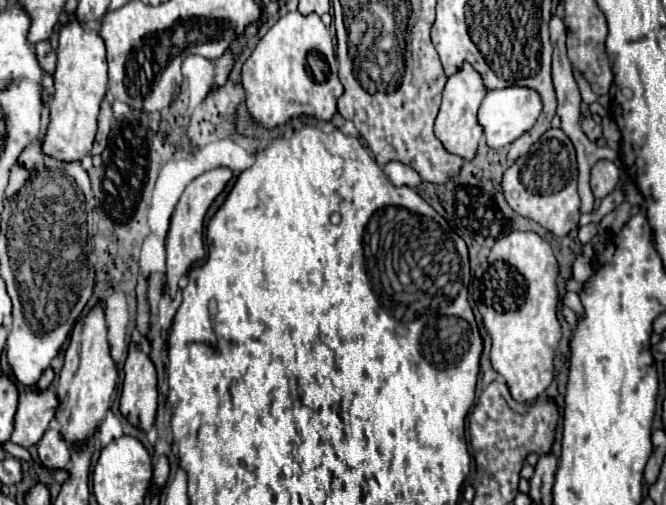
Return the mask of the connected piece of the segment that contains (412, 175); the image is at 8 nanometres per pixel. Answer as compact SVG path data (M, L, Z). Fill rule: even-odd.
M389 162L383 168L383 172L389 176L389 180L395 186L409 186L409 188L421 190L421 176L411 166L405 166L401 162Z

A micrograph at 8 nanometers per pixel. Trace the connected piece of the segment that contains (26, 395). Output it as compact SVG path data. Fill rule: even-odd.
M49 386L45 390L29 388L19 394L19 408L15 414L15 430L11 442L29 448L37 444L43 432L49 428L55 412L59 408L59 398L55 388Z

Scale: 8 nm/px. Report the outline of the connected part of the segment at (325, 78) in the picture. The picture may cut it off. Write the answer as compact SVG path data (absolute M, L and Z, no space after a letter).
M289 12L259 40L253 54L243 64L243 88L251 116L265 128L275 128L287 120L307 114L317 120L331 120L343 86L337 76L333 36L319 16Z

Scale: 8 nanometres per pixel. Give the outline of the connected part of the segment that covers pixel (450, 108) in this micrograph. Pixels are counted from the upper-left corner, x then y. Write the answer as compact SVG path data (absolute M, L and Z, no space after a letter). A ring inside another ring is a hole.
M465 64L455 76L451 76L443 90L443 102L439 116L435 120L435 136L443 142L447 152L461 156L463 160L473 160L479 140L481 140L481 126L477 124L477 110L481 100L485 98L485 88L479 72L475 72L469 64Z

